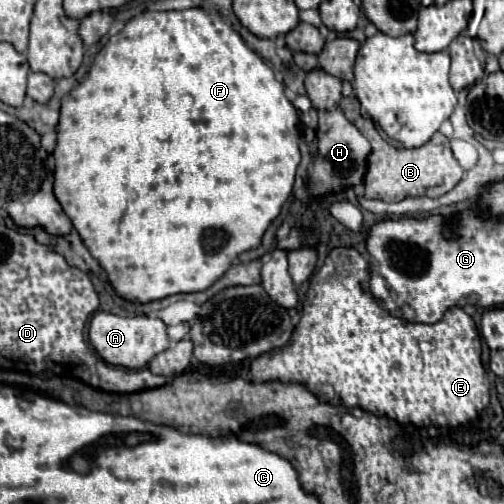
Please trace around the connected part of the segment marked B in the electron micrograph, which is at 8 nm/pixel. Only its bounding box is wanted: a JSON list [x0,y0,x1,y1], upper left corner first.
[341,97,463,201]

